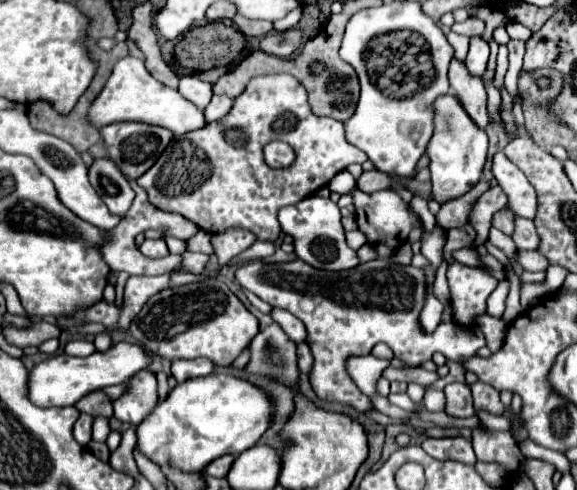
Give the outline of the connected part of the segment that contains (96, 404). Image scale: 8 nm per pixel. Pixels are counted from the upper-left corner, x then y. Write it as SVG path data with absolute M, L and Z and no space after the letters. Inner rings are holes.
M101 390L81 398L75 404L75 408L79 412L83 412L83 414L89 414L89 416L107 416L107 418L113 416L113 400L105 392L101 392Z

